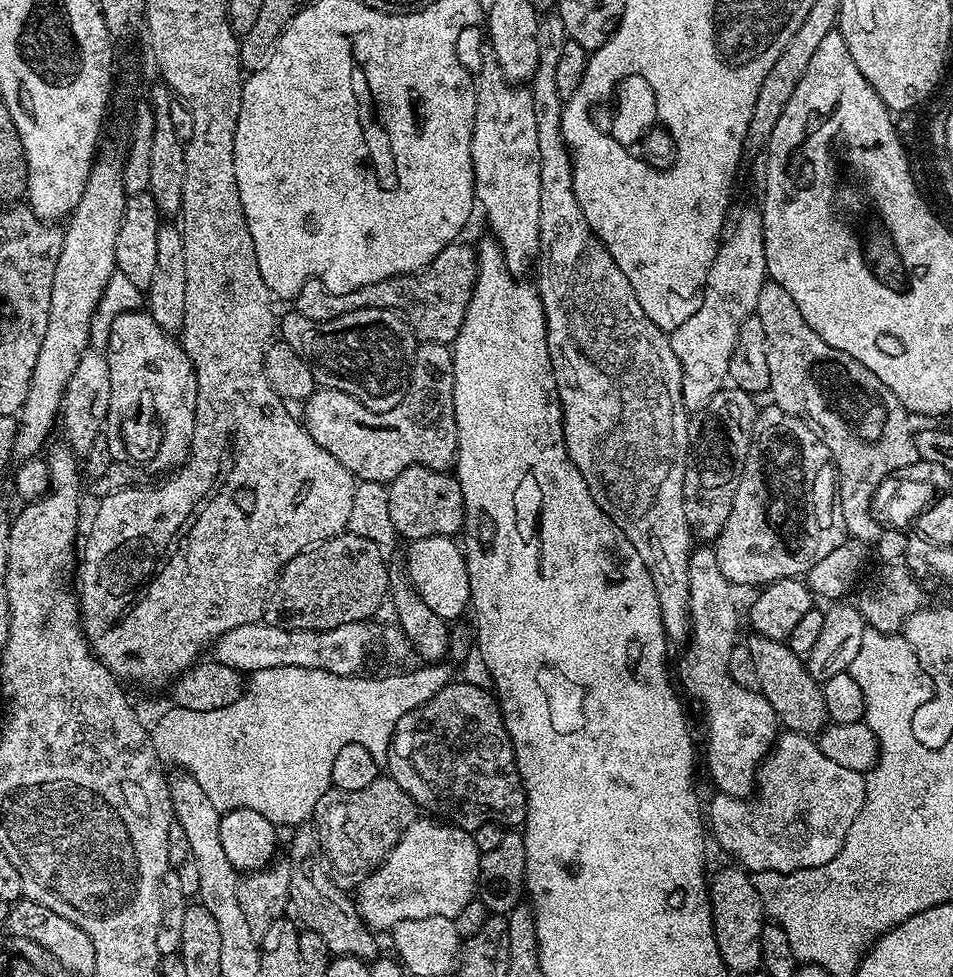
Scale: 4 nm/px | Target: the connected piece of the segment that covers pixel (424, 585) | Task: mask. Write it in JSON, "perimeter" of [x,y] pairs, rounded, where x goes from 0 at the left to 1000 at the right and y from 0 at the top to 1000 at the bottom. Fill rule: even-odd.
{"perimeter":[[[456,549],[431,554],[429,561],[432,562],[428,565],[426,584],[443,616],[447,616],[447,620],[451,620],[451,624],[455,624],[455,628],[460,628],[466,635],[482,636],[486,632],[483,629],[492,625],[495,612],[484,558],[475,550]]]}

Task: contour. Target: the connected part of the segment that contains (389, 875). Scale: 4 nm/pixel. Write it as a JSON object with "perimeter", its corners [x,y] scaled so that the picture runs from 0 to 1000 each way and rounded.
{"perimeter":[[[439,837],[424,851],[410,874],[384,900],[377,902],[378,914],[373,914],[371,920],[378,939],[391,952],[400,952],[399,950],[410,952],[418,944],[426,944],[434,940],[478,938],[481,931],[485,931],[485,927],[492,925],[501,916],[505,875],[494,852],[488,852],[487,849],[470,841]]]}

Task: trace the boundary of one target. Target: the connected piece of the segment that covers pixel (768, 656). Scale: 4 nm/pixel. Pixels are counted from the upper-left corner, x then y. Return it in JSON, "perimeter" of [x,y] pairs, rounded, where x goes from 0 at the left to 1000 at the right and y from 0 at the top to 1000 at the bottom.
{"perimeter":[[[786,650],[783,658],[791,686],[795,689],[793,704],[812,723],[814,736],[828,749],[841,749],[843,753],[855,754],[870,740],[865,706],[861,697],[850,690],[847,679],[821,655],[809,655],[803,651]]]}

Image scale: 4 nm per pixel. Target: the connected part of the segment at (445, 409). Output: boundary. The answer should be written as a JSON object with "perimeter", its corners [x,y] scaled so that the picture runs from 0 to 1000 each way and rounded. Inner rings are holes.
{"perimeter":[[[451,350],[438,351],[437,361],[432,367],[432,382],[428,388],[428,400],[424,402],[422,411],[409,420],[390,422],[380,411],[376,411],[367,403],[349,397],[333,396],[325,407],[318,410],[319,426],[317,433],[323,439],[325,448],[338,456],[362,481],[368,483],[375,492],[391,491],[398,495],[409,493],[422,485],[430,477],[447,477],[461,483],[471,482],[478,474],[478,429],[476,428],[476,366],[471,353]]]}

